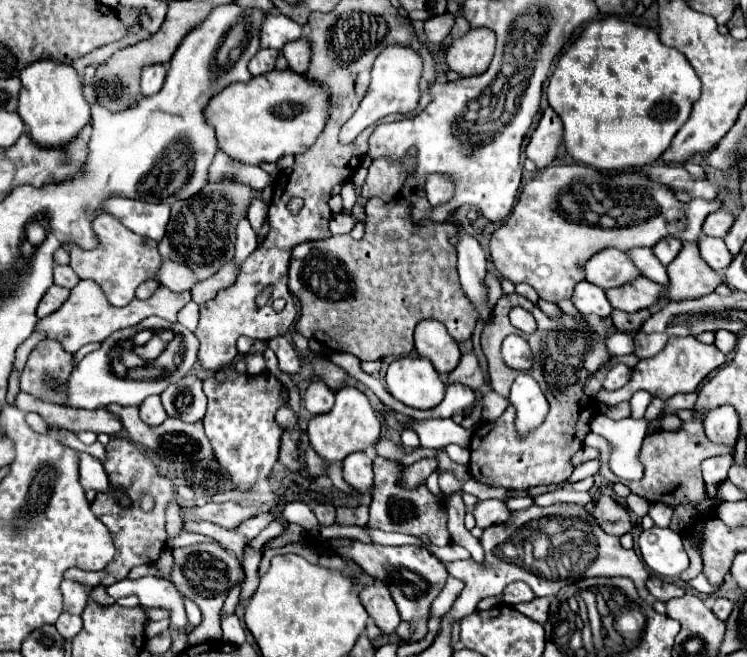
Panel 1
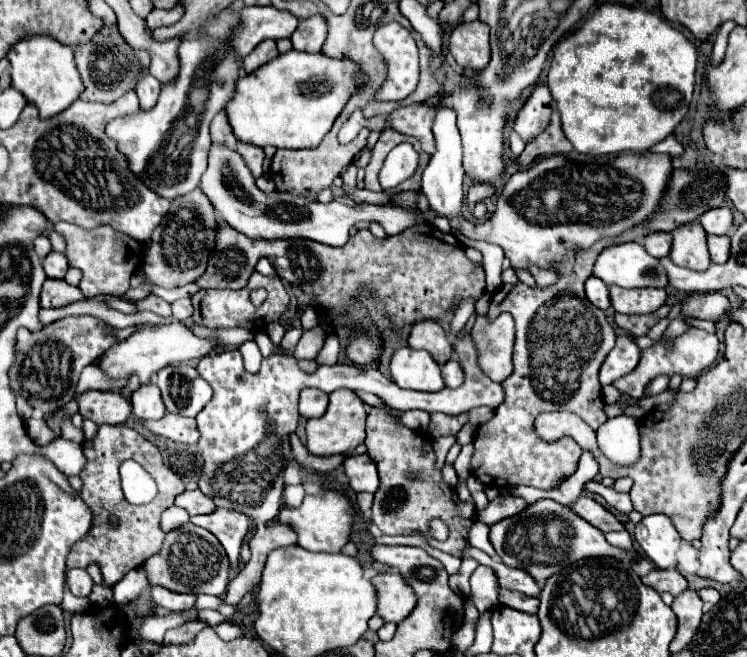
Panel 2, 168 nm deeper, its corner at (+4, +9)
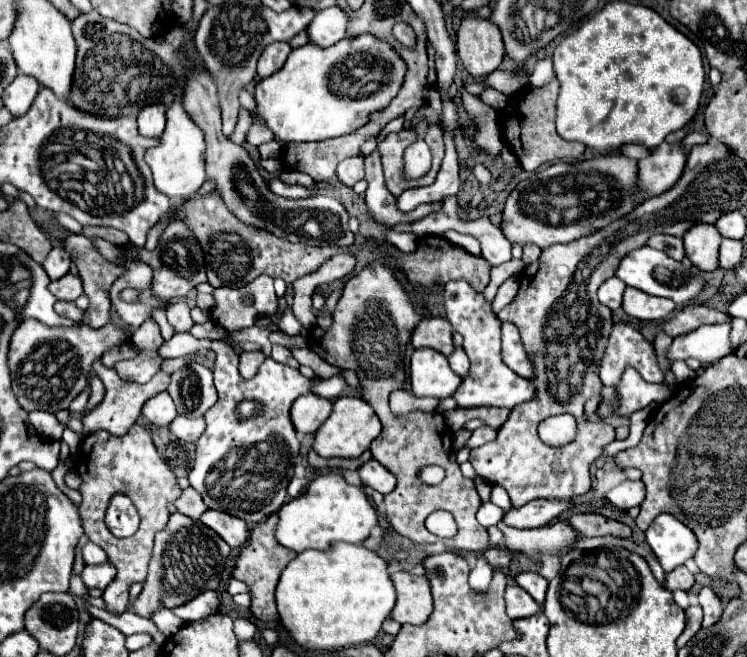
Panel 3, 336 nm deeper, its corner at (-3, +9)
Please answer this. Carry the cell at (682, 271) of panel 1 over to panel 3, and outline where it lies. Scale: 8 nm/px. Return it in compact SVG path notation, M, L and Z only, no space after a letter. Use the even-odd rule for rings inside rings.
M699 223L683 235L685 255L699 271L715 271L719 267L719 245L721 235L715 225Z

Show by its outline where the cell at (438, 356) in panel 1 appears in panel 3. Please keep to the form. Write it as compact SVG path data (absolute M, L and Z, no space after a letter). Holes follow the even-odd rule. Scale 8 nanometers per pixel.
M429 317L423 319L411 335L411 345L415 349L419 347L431 347L443 355L451 355L453 349L453 339L451 339L451 323L447 319L439 317Z

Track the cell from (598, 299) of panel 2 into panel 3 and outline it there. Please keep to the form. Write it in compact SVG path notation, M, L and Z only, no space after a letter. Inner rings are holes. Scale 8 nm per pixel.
M617 277L607 279L607 281L599 287L599 301L601 301L603 305L607 305L609 309L619 309L625 287L627 287L627 285L625 285L621 279L617 279Z

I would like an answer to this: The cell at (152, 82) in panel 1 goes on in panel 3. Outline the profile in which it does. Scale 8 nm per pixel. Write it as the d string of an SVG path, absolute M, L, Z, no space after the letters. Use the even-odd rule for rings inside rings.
M155 103L155 107L145 107L145 111L139 113L137 123L139 123L139 135L149 137L149 139L161 137L167 123L163 103Z

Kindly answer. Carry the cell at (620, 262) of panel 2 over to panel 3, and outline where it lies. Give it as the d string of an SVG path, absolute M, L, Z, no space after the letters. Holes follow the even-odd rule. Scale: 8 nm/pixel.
M641 247L639 251L631 251L631 255L627 255L619 269L617 269L617 277L629 285L629 287L635 287L647 295L655 295L655 297L665 297L665 299L671 299L675 301L679 307L685 307L691 299L695 299L701 289L705 287L705 281L699 273L691 271L691 269L685 269L681 261L675 261L671 259L667 253L663 251L657 251L657 249L651 249L651 247Z

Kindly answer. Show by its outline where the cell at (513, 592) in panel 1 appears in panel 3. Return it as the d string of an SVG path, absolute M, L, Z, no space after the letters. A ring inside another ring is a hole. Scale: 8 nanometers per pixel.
M519 573L515 577L517 585L523 587L539 605L545 603L545 591L547 591L547 581L539 573Z

